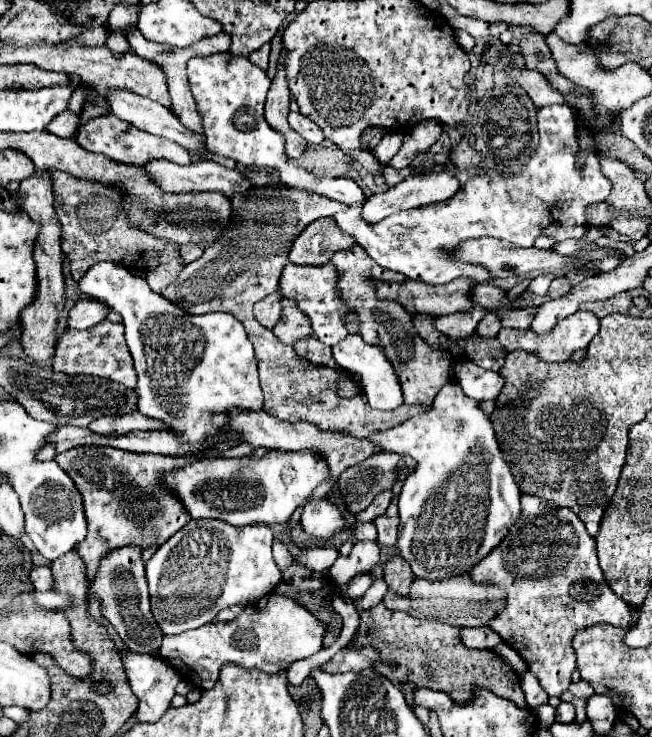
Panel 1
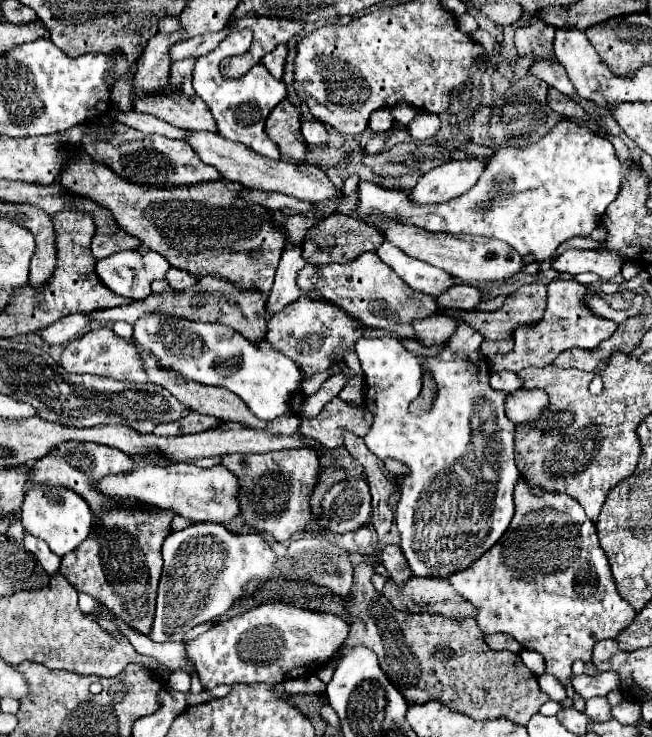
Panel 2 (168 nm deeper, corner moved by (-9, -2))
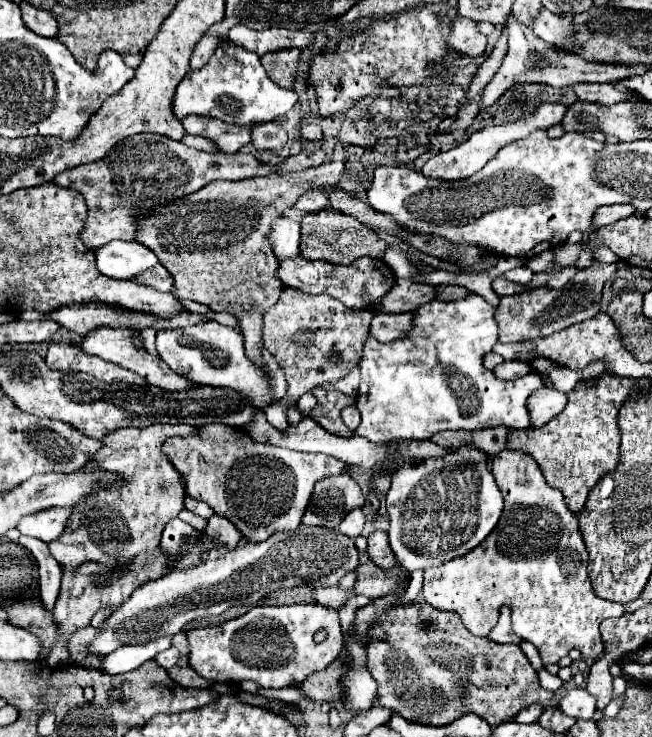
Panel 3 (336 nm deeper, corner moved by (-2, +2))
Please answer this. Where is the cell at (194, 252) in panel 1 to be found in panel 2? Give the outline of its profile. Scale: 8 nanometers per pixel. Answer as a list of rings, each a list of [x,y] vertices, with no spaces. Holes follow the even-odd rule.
[[[173,267],[167,271],[165,279],[167,279],[169,285],[175,287],[175,289],[187,289],[187,287],[191,287],[191,285],[197,283],[197,279],[189,277],[189,273],[185,273],[183,269],[173,269]]]

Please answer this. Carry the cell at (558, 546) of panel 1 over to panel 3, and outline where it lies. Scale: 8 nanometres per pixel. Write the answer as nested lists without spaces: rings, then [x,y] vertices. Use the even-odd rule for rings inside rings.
[[[504,449],[492,457],[492,473],[504,495],[504,511],[502,521],[498,521],[498,529],[494,529],[478,549],[466,553],[466,557],[456,557],[454,561],[446,561],[446,565],[426,569],[422,587],[426,603],[436,609],[458,613],[464,627],[478,637],[488,637],[498,623],[500,609],[506,605],[512,615],[514,633],[536,645],[544,665],[558,663],[558,659],[568,655],[570,649],[580,649],[582,657],[596,659],[604,651],[598,631],[600,623],[608,617],[622,617],[624,607],[620,603],[600,599],[592,591],[588,579],[588,551],[582,541],[582,533],[578,533],[576,513],[566,507],[562,493],[546,483],[538,463],[528,453]]]

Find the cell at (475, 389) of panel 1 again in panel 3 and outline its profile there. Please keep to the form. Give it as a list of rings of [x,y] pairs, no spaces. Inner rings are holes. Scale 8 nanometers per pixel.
[[[504,361],[504,363],[500,363],[500,365],[494,369],[494,373],[496,373],[498,377],[502,377],[504,381],[512,381],[512,379],[524,377],[524,375],[528,375],[530,371],[532,371],[532,367],[530,367],[528,361]]]

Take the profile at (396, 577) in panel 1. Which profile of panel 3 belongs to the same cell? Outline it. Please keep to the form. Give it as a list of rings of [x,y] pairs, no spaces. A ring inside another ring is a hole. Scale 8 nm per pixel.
[[[374,531],[370,537],[368,537],[368,549],[366,549],[368,557],[382,569],[390,569],[396,565],[396,557],[390,549],[390,543],[388,543],[388,537],[384,531]]]

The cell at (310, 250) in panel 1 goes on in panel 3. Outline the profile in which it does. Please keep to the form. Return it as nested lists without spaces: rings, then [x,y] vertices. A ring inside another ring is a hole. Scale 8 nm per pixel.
[[[322,209],[302,219],[300,255],[306,259],[324,259],[338,265],[350,265],[364,255],[382,259],[382,253],[386,253],[386,249],[388,243],[380,239],[372,229],[366,229],[366,225],[360,221],[354,221],[354,217],[344,217],[344,213],[338,213],[336,209]]]

